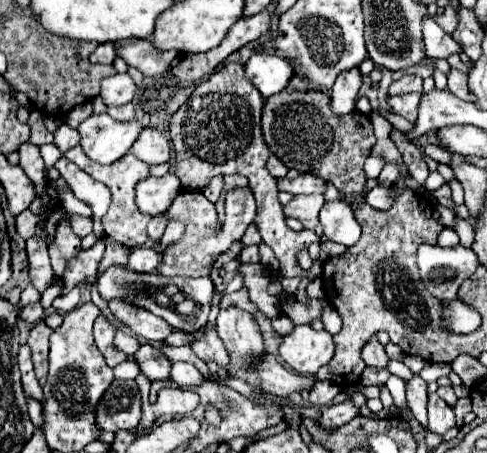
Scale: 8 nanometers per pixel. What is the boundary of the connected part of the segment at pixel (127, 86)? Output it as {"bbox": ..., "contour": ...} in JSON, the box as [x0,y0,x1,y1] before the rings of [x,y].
{"bbox":[101,73,135,107],"contour":[[[125,73],[125,75],[111,75],[105,77],[101,81],[101,99],[105,103],[105,107],[121,107],[131,103],[135,95],[135,83],[133,79]]]}

